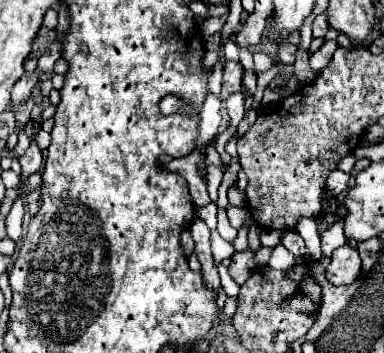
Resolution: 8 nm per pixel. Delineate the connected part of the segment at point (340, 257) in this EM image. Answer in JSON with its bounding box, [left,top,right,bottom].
[326,245,360,285]

